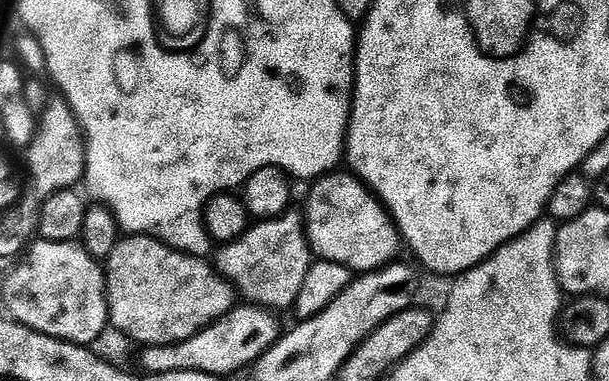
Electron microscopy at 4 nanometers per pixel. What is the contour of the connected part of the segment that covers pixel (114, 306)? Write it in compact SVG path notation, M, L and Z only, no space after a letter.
M147 234L122 237L107 259L107 289L109 292L109 320L112 329L121 331L130 342L142 342L142 347L175 345L191 340L233 311L238 301L234 283L221 277L205 258L194 258L172 250L158 238Z

